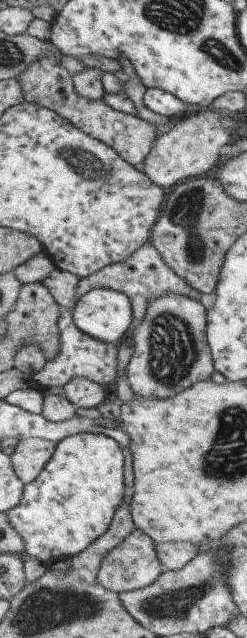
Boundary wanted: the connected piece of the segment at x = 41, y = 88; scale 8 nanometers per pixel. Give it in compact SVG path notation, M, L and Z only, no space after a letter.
M64 53L44 54L32 63L28 70L17 77L22 84L25 101L58 112L63 118L69 119L78 129L109 144L128 163L143 171L142 165L156 145L154 140L156 139L156 127L152 123L140 119L136 114L126 114L110 107L110 104L104 100L93 100L83 96L75 88L74 74L62 67L62 63L60 63L62 54Z

